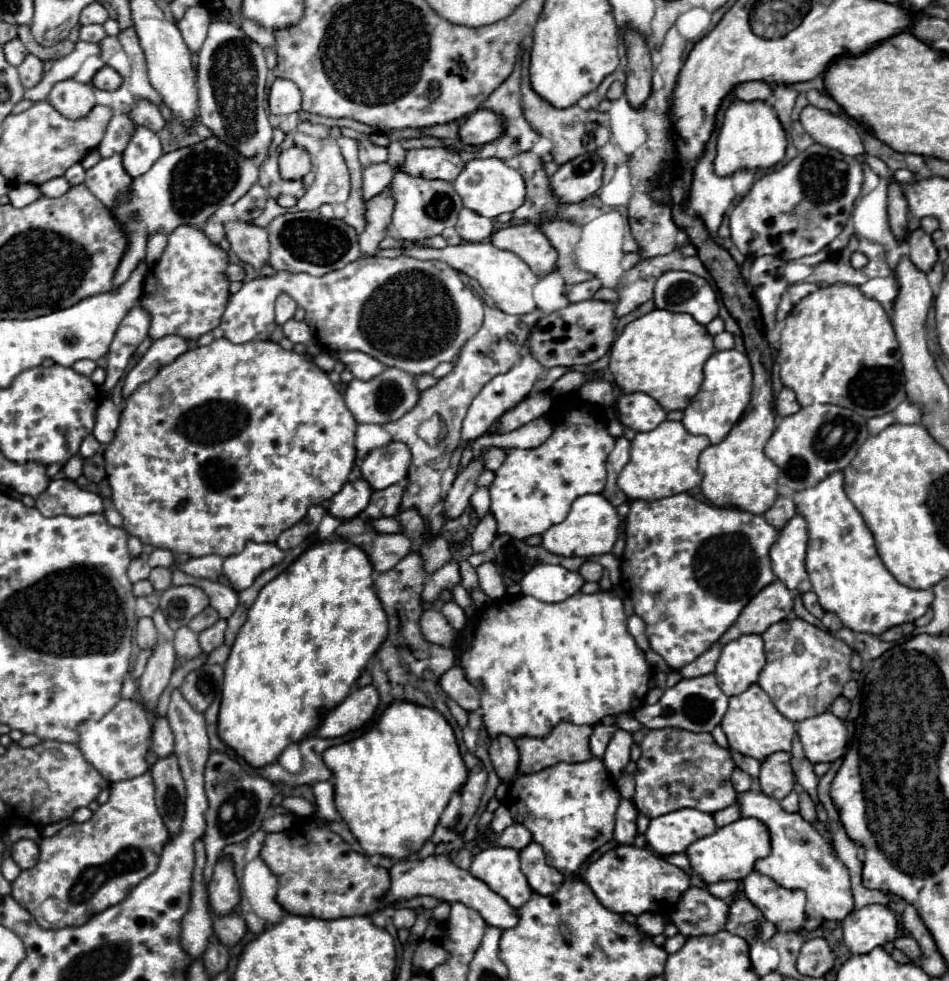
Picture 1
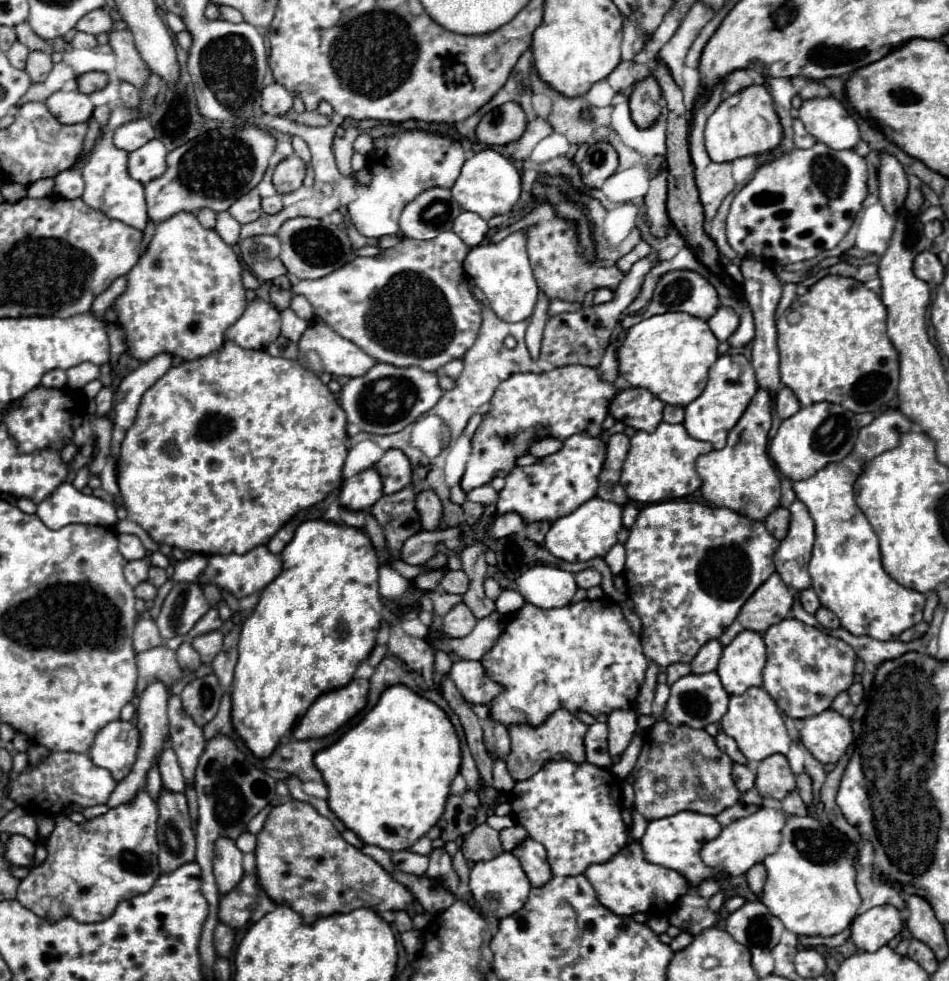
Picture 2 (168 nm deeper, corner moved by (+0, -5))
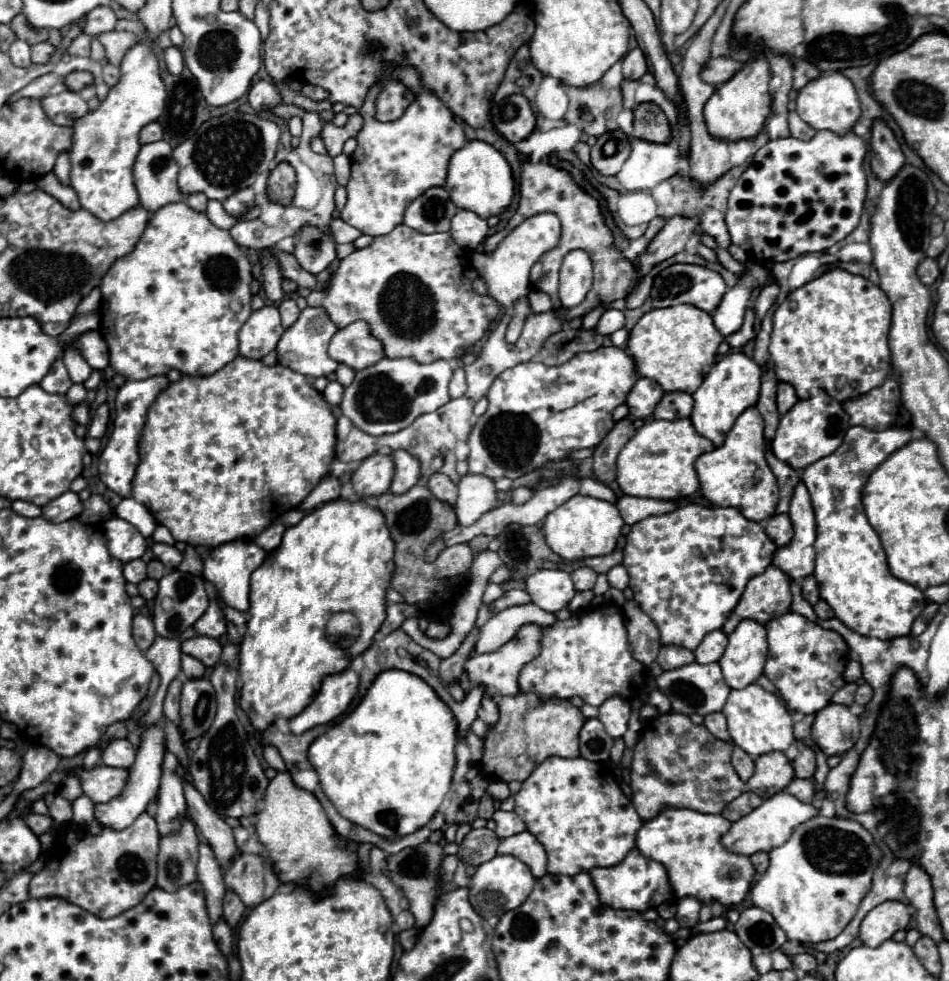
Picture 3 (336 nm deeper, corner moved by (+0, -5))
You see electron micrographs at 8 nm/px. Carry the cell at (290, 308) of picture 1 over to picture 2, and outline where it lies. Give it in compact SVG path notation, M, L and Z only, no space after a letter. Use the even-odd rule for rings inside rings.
M275 285L271 287L271 303L279 313L291 305L291 297L293 297L291 291L285 291L285 289L275 287Z

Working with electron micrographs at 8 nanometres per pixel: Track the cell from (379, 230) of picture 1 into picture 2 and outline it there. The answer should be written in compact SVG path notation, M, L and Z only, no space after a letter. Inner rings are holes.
M415 131L415 133L399 133L389 139L377 139L375 151L369 159L369 171L373 175L373 181L367 187L359 185L357 199L347 205L355 229L365 237L375 239L399 233L397 221L403 207L425 189L453 187L455 179L459 179L463 163L465 153L461 143L449 137Z

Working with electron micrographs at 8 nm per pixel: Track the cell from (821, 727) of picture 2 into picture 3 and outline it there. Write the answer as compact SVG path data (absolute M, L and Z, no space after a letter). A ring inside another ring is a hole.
M829 703L823 711L817 711L813 723L813 741L821 751L831 755L843 755L859 739L859 717L849 711L847 705Z

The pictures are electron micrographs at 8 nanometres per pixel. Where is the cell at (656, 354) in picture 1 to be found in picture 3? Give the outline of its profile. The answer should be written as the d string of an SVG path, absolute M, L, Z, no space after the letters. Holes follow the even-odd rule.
M683 303L645 313L631 329L627 347L629 355L635 359L639 375L657 381L663 391L693 393L713 367L721 341L723 335L713 325L713 317L703 309Z

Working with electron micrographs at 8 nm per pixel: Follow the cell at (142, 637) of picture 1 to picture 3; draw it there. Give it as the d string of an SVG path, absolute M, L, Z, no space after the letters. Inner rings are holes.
M135 615L133 617L133 637L135 637L137 647L141 651L147 651L147 647L155 639L155 629L153 629L151 617L145 617L145 615Z

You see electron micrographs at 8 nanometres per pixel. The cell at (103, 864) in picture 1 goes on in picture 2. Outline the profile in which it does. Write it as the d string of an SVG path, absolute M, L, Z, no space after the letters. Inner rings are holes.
M141 789L129 803L109 809L105 815L89 819L81 825L73 823L65 815L55 817L55 831L47 839L47 857L41 865L29 871L29 875L19 883L17 901L33 911L37 917L47 919L49 923L57 923L65 915L73 917L79 923L95 923L107 919L119 901L129 899L133 895L145 893L153 887L159 877L157 855L157 803L151 795Z

